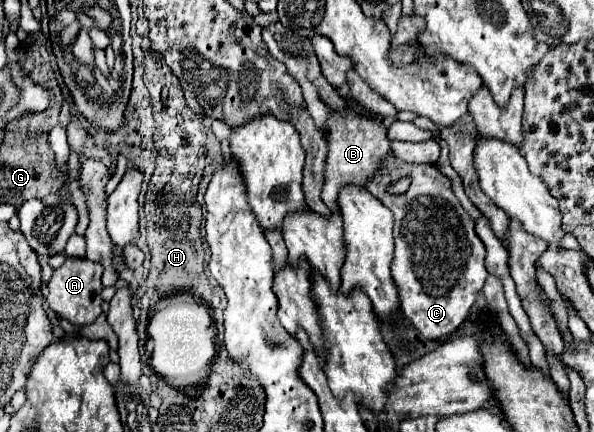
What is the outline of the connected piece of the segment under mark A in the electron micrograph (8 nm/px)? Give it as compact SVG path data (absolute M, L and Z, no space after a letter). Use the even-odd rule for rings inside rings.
M67 257L65 263L53 271L51 281L47 283L47 303L49 307L59 315L69 319L75 325L89 325L101 315L101 305L103 305L103 285L101 285L101 265L95 261L89 261L85 257Z

